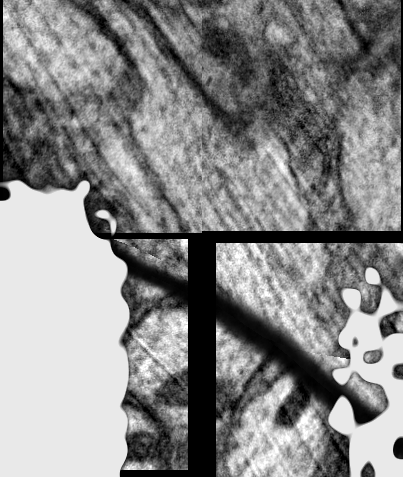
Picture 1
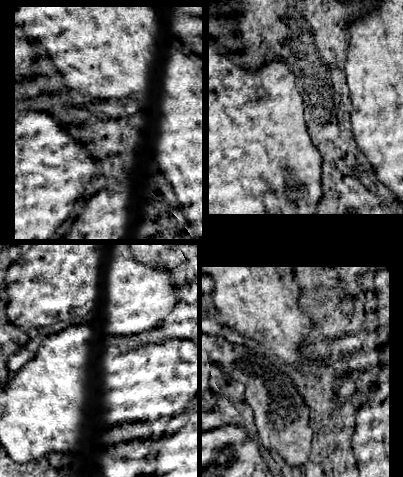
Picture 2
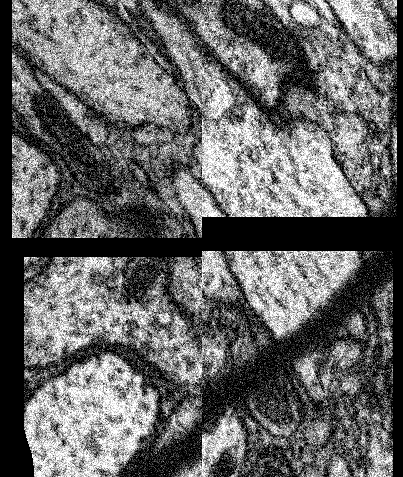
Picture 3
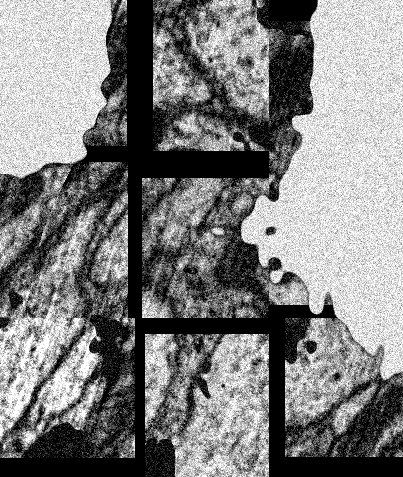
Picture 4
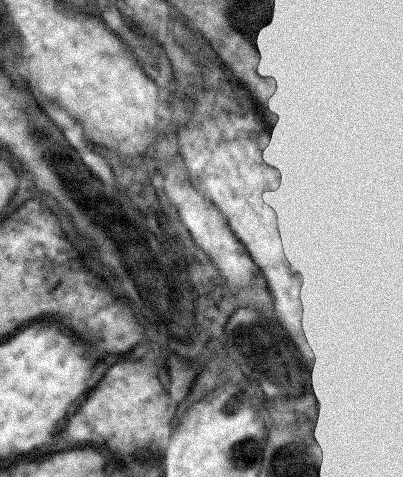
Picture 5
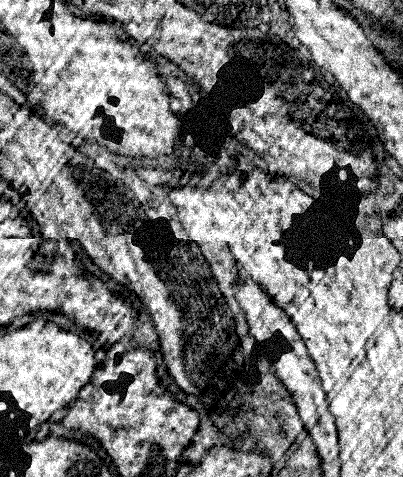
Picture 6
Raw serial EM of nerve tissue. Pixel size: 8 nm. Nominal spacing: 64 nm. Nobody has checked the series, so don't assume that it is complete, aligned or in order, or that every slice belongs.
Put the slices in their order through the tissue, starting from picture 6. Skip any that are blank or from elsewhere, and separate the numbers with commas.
6, 5, 4, 3, 1, 2

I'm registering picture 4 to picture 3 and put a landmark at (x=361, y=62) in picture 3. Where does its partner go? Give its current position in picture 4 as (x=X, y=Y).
(x=191, y=241)

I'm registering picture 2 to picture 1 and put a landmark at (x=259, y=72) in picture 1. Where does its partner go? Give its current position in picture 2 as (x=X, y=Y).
(x=277, y=27)

